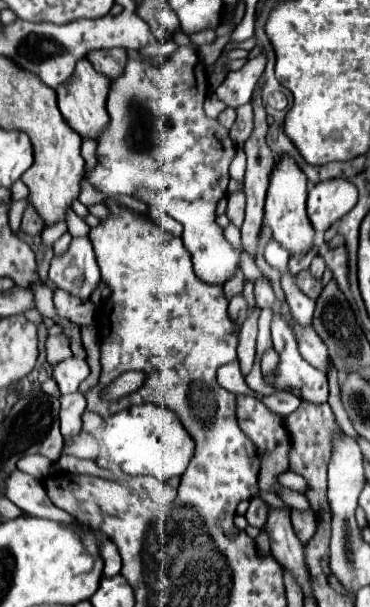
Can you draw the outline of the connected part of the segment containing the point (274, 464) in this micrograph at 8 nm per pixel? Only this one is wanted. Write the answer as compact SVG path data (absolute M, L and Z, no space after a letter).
M238 395L236 415L238 415L240 429L252 439L252 443L262 453L262 467L260 467L258 485L262 491L272 491L272 487L278 485L278 475L290 471L288 469L288 455L292 451L292 439L288 435L288 429L284 427L284 417L270 411L260 399L250 397L250 395Z

